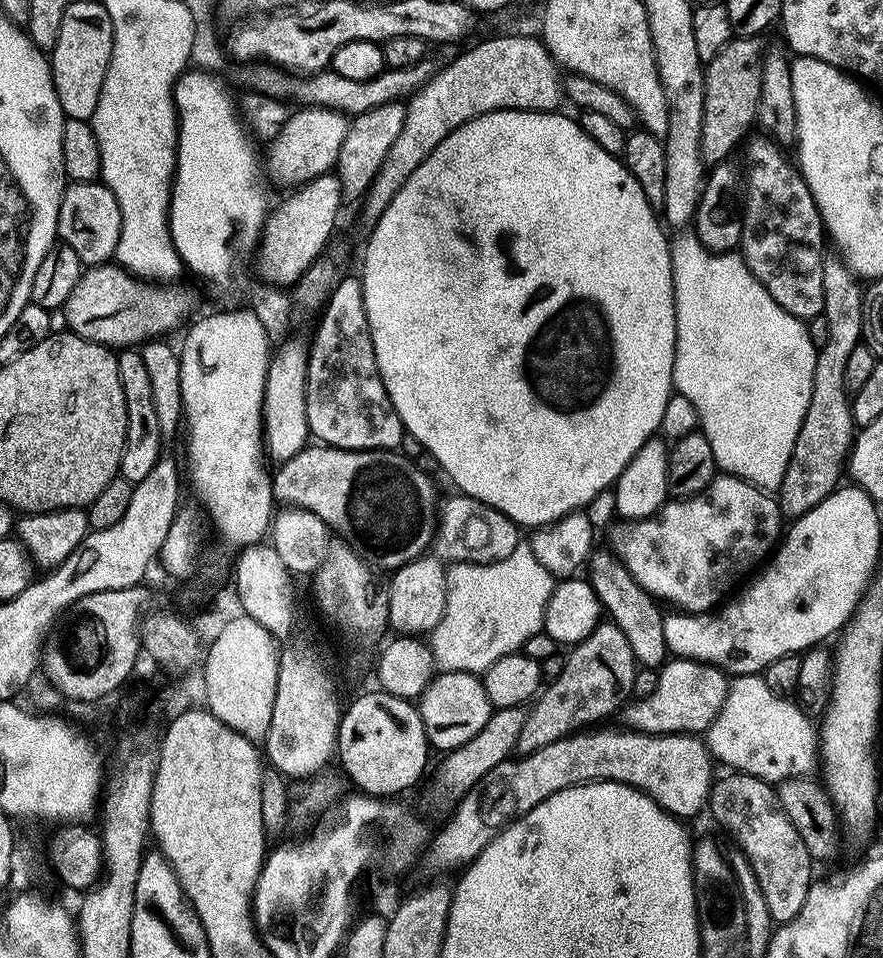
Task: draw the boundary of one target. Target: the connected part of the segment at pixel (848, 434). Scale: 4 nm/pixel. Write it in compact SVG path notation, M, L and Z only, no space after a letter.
M825 255L822 266L822 321L824 320L824 332L828 337L825 338L824 345L819 345L816 353L810 406L806 410L806 418L802 418L802 426L798 430L790 462L786 466L786 474L778 489L780 511L788 518L806 514L831 492L836 491L841 483L840 472L842 476L858 431L852 417L850 391L846 384L846 362L857 344L861 343L863 334L864 298L862 284L860 286L859 283L861 281L856 273L839 255Z

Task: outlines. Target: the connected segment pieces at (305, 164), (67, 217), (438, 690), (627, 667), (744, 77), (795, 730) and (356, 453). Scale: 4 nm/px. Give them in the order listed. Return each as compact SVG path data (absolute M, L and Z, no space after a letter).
M301 107L289 115L282 134L267 145L266 176L269 181L281 184L284 190L292 190L306 184L315 176L331 173L338 162L342 142L348 133L349 117L334 108Z
M72 182L65 187L64 196L60 199L57 237L85 266L109 263L115 257L118 238L122 234L122 210L118 210L118 198L103 182Z
M440 672L433 676L426 690L418 697L418 711L426 738L440 754L452 752L458 746L470 742L493 714L493 706L484 689L484 681L471 672Z
M601 621L584 641L573 645L569 652L565 655L562 673L545 685L529 707L526 723L516 743L516 752L520 756L529 756L560 737L605 721L602 719L616 710L618 712L632 696L638 663L628 639L612 621Z
M760 36L733 38L714 59L707 61L704 69L706 98L702 106L702 158L705 165L725 163L731 157L728 155L736 147L741 147L742 141L757 123L756 111L762 91L763 60L766 53L766 45L762 41Z
M763 675L738 676L729 683L726 702L718 718L708 727L706 743L717 761L729 769L757 776L760 780L781 782L792 777L811 777L818 768L818 728L799 704L770 690Z
M316 442L311 446L306 446L301 452L294 454L294 458L283 461L277 467L280 469L274 472L274 475L271 477L273 501L282 506L308 509L314 514L318 514L318 518L322 518L324 525L335 533L339 539L346 541L368 563L369 568L379 570L381 573L384 571L385 574L391 574L397 568L406 566L412 560L417 560L431 549L438 523L438 499L436 500L435 482L422 469L411 468L413 465L405 462L405 460L406 457L399 450L389 450L386 448L382 450L342 450L341 448L329 448L326 444Z

